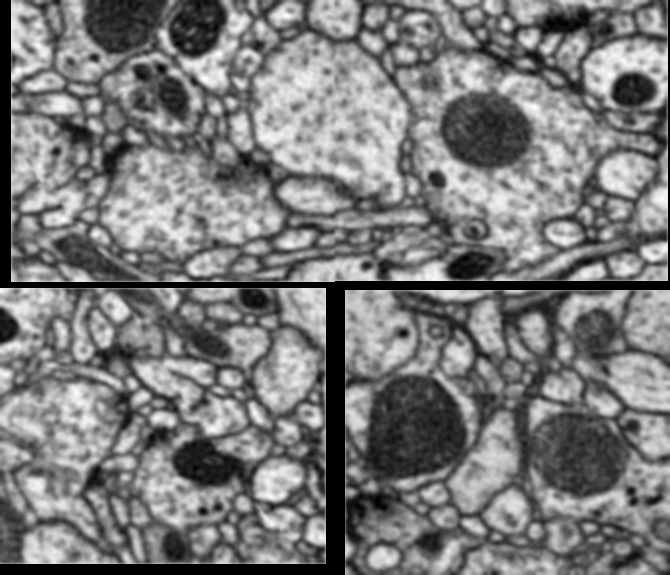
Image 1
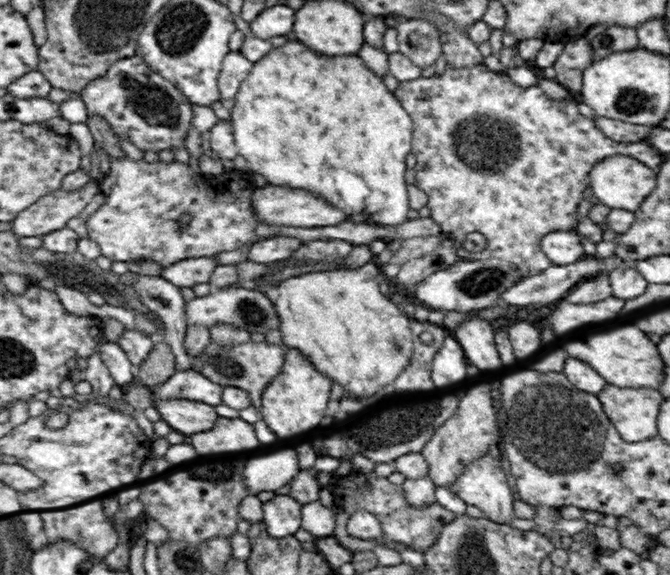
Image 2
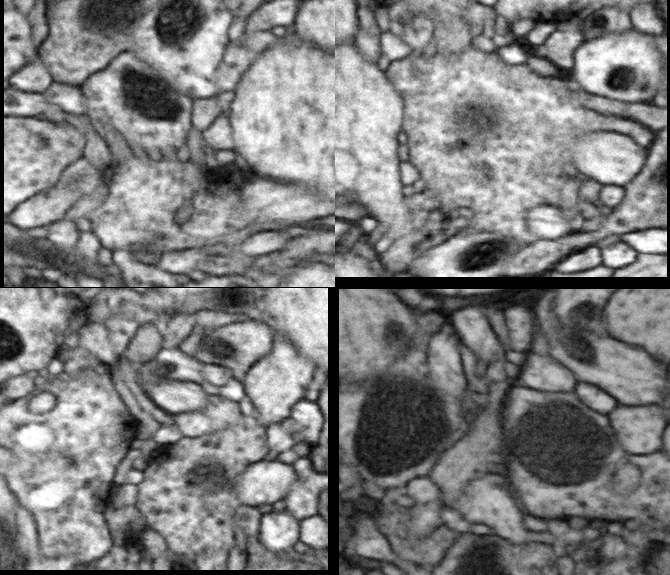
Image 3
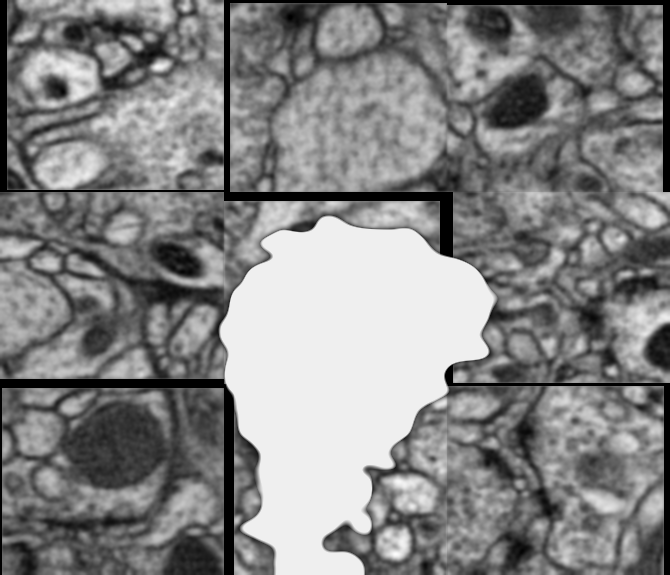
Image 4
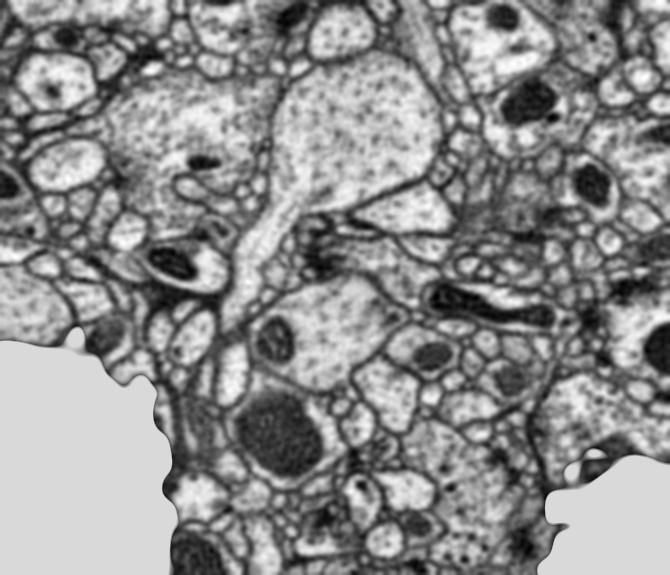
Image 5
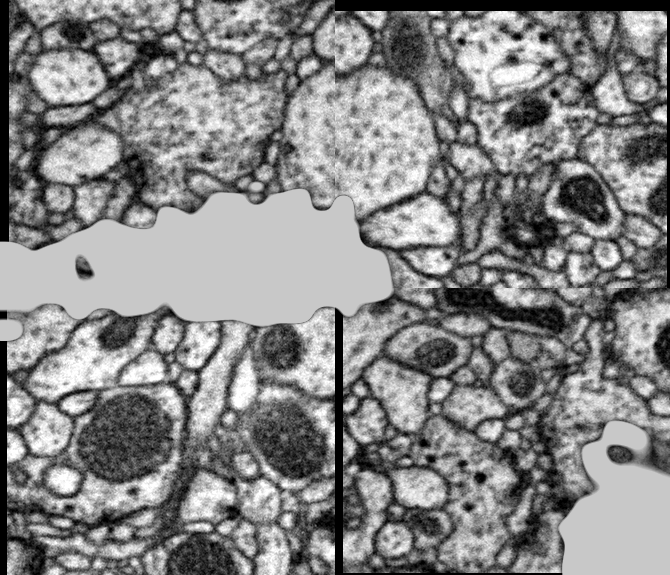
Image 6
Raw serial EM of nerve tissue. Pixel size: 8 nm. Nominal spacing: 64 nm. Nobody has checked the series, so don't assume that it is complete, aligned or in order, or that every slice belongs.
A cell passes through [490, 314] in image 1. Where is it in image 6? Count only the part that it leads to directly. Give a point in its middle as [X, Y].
[202, 340]

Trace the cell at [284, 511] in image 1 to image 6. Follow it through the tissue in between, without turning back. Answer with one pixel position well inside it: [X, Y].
[394, 539]

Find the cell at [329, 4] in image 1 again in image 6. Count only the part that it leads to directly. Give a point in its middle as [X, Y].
[338, 47]

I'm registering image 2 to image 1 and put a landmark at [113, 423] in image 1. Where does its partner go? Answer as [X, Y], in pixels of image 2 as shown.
[132, 456]

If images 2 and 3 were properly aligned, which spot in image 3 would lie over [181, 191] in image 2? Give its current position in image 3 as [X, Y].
[181, 183]

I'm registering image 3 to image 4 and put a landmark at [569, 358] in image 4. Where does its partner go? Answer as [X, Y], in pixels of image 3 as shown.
[99, 354]

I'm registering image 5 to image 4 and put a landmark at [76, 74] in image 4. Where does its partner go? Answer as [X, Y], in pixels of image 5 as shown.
[69, 76]

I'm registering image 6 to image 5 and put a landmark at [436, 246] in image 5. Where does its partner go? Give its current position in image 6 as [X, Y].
[432, 257]

